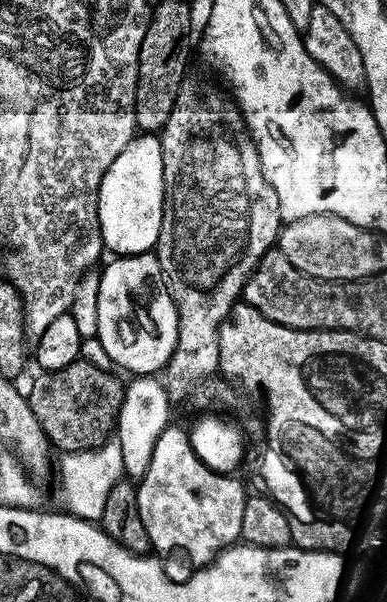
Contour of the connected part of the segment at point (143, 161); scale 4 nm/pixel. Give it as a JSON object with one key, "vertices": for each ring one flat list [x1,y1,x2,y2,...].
{"vertices":[[137,134,113,158,99,187,99,225,108,253,136,256,154,249,163,217,163,155,155,134]]}

